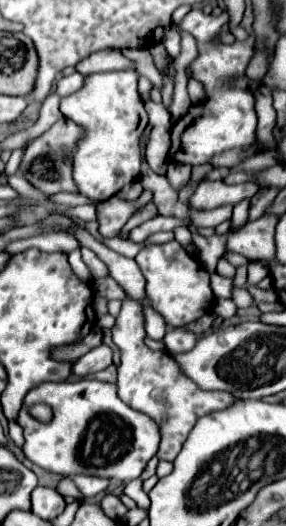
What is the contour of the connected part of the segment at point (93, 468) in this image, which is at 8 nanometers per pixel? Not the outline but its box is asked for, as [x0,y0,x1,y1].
[16,380,158,482]

